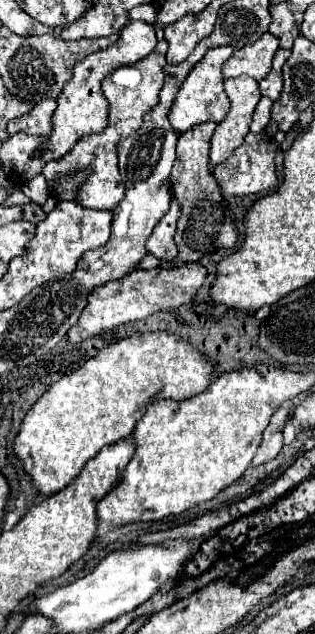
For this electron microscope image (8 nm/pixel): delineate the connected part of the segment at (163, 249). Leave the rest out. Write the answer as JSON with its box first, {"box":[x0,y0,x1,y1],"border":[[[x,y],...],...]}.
{"box":[146,195,182,261],"border":[[[172,195],[172,201],[170,201],[170,209],[168,213],[160,219],[158,227],[154,229],[154,233],[150,235],[146,247],[148,251],[158,257],[158,259],[166,259],[166,261],[174,261],[178,259],[178,247],[174,243],[174,235],[176,235],[176,223],[182,215],[182,209],[180,209],[180,203],[174,199]]]}

